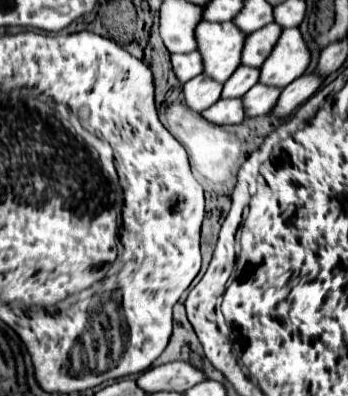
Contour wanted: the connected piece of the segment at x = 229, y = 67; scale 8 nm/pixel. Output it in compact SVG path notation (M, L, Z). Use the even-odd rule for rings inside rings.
M201 21L195 27L197 51L203 59L203 73L223 83L239 67L241 47L245 33L233 23L209 23Z

